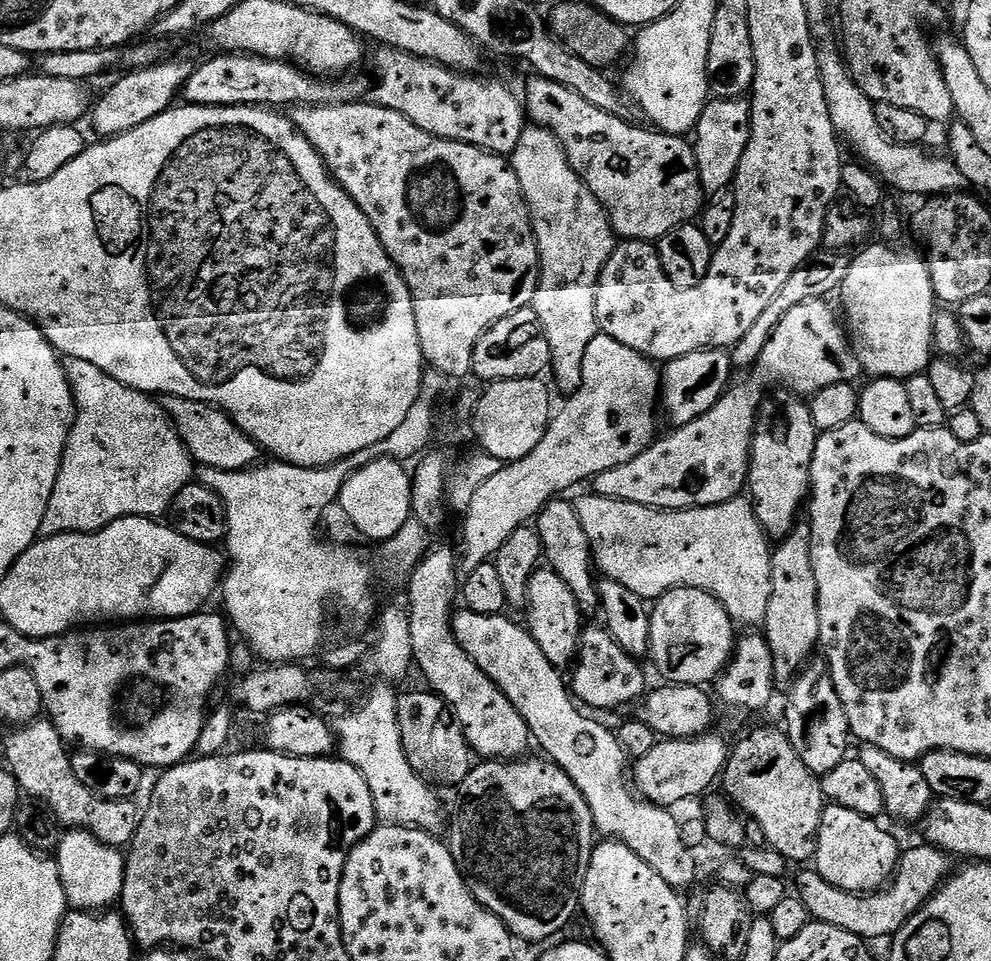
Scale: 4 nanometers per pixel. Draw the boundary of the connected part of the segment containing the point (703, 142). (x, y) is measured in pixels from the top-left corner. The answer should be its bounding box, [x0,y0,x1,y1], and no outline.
[694,99,752,194]

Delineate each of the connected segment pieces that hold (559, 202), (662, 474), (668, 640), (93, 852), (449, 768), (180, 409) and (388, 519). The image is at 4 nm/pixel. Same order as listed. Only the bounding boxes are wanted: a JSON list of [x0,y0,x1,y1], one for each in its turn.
[[510,127,618,394],[590,380,761,510],[650,588,738,686],[54,828,126,910],[397,690,474,786],[159,396,262,470],[339,457,412,542]]

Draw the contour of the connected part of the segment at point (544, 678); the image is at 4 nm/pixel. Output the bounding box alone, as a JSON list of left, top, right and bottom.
[452,607,697,890]

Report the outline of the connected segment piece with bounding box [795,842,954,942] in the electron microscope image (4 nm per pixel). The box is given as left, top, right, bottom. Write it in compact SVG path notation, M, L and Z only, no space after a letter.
M919 843L901 851L894 879L875 892L847 892L838 886L830 886L830 882L826 882L826 878L814 870L797 871L800 873L796 876L795 891L812 920L821 920L830 926L839 926L841 930L850 930L850 934L858 934L869 942L880 940L883 936L891 938L898 930L902 930L902 926L906 926L906 922L910 922L912 915L944 885L953 871L954 860L949 853L935 848L933 844Z

